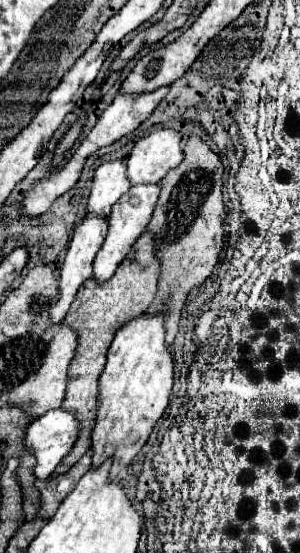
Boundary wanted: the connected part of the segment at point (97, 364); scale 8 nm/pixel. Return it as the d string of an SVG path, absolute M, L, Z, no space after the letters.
M145 231L135 245L131 247L129 255L125 261L119 265L115 275L105 281L97 283L95 279L87 279L83 287L79 289L75 301L71 303L71 309L67 317L63 319L63 325L69 325L77 333L77 353L69 365L69 381L67 381L67 393L63 401L63 411L69 411L75 415L79 421L79 437L73 445L73 449L67 453L67 457L61 461L61 465L55 469L53 477L69 471L91 447L91 429L95 423L95 413L97 413L97 383L99 375L105 367L105 355L107 349L115 337L115 333L129 321L137 319L147 311L151 305L155 291L157 291L157 279L159 279L159 261L155 257L155 247L151 241L151 235Z

